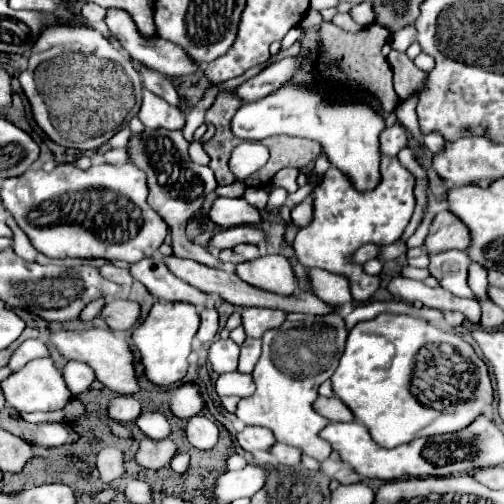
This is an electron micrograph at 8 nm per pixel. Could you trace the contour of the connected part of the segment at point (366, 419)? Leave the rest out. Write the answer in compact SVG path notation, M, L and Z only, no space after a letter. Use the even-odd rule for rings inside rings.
M382 313L376 319L354 325L340 365L332 375L332 389L334 395L354 413L354 419L370 431L372 441L388 449L408 443L414 437L458 433L476 417L488 413L494 401L488 369L470 343L430 325L426 319L392 313Z

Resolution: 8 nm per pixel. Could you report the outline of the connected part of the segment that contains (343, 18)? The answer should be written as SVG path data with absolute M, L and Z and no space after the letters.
M338 13L338 15L334 15L332 23L334 23L334 25L338 25L340 29L344 29L344 31L350 31L350 33L354 33L354 31L358 31L358 29L360 29L360 25L356 25L356 23L350 19L350 15L348 15L348 13Z

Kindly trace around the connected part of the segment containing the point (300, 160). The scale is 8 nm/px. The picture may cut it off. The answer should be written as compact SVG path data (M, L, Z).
M268 137L268 149L270 149L270 161L256 173L252 173L248 179L244 179L246 187L264 187L272 177L284 169L284 167L296 167L302 169L316 161L316 157L322 153L322 147L312 139L302 137Z

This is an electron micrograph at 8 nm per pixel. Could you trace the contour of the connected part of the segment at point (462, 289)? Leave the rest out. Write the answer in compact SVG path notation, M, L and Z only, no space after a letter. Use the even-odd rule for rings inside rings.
M444 251L430 257L430 273L438 279L442 289L448 289L450 293L458 297L474 297L466 283L470 259L466 251Z

